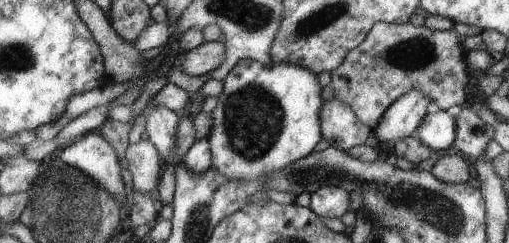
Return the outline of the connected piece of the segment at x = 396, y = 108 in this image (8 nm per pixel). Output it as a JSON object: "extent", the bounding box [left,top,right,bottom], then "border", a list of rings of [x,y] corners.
{"extent":[373,91,432,143],"border":[[[421,91],[407,92],[390,105],[389,111],[373,131],[380,142],[397,143],[400,139],[414,136],[432,109],[430,99]]]}

